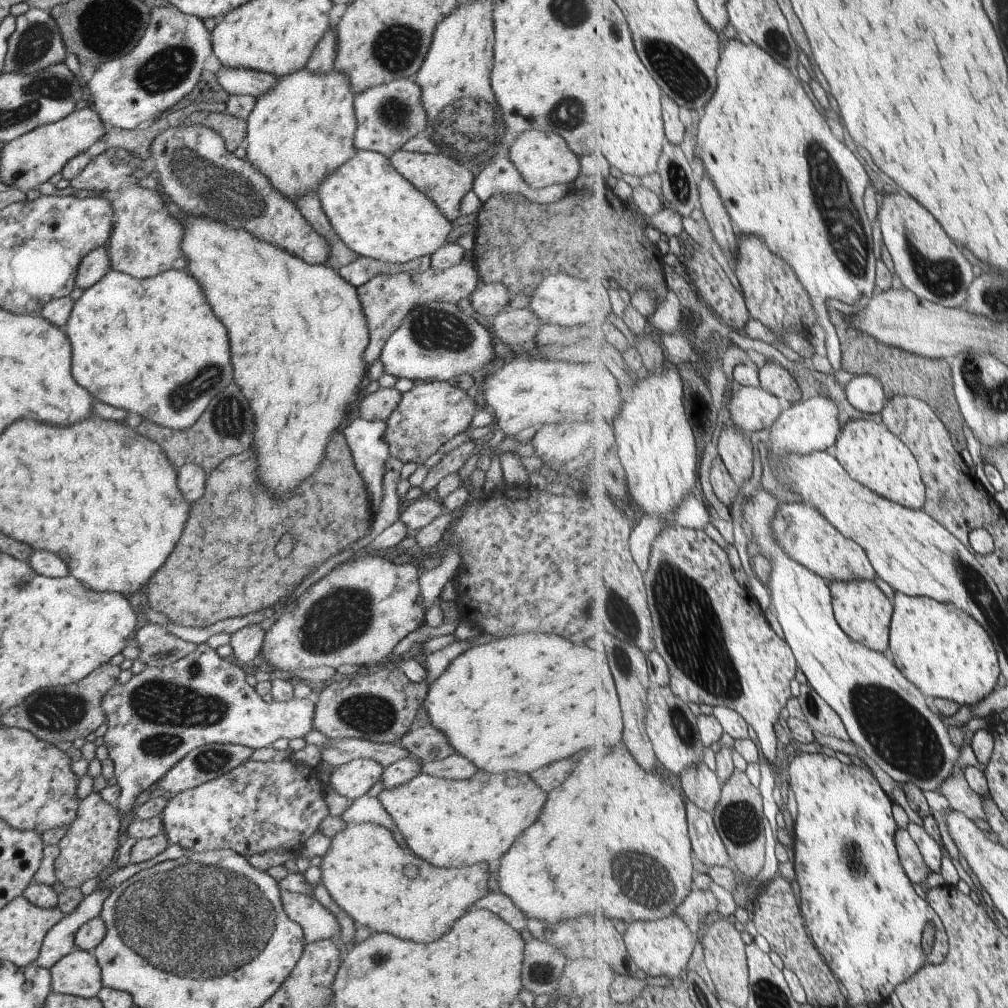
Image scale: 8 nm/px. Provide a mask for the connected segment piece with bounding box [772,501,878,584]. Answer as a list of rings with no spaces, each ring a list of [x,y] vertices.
[[[803,501],[781,503],[772,520],[772,527],[780,547],[793,560],[822,576],[830,584],[833,581],[872,581],[878,576],[865,549],[839,532],[817,509]]]

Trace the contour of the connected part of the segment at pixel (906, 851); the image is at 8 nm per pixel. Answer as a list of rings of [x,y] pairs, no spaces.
[[[899,829],[896,834],[896,845],[903,868],[913,884],[923,884],[928,882],[928,876],[932,871],[925,862],[919,846],[908,829]]]

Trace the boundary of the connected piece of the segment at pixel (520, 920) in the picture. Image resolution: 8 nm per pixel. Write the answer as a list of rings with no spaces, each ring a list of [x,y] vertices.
[[[500,891],[498,893],[487,893],[483,898],[479,898],[477,902],[473,902],[466,911],[470,911],[473,908],[491,911],[518,933],[522,930],[527,930],[526,917],[511,902],[511,899]]]

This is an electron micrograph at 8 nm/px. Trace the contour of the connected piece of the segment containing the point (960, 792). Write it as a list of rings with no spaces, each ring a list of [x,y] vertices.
[[[964,744],[964,746],[963,754],[956,762],[954,773],[937,792],[941,792],[947,798],[951,810],[961,811],[973,820],[987,822],[984,799],[965,780],[965,768],[977,764],[978,758],[971,744]]]

